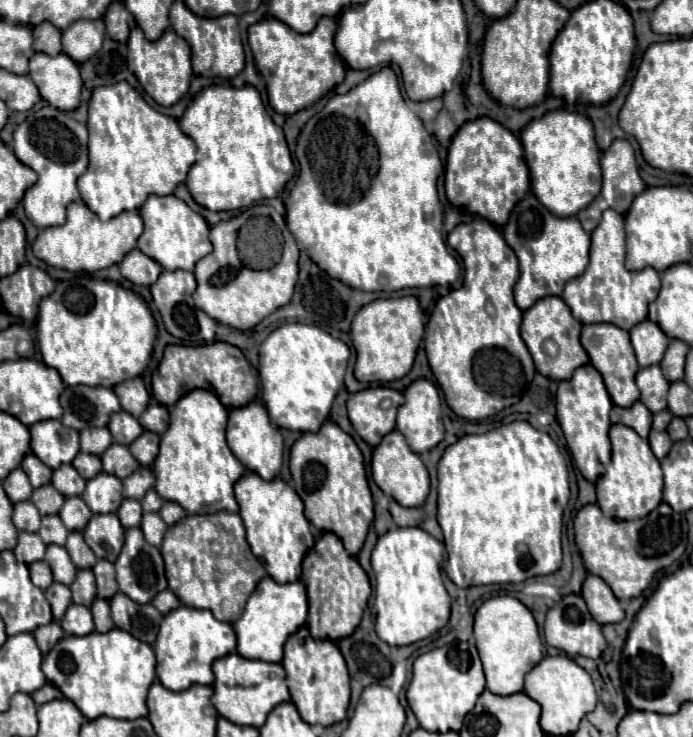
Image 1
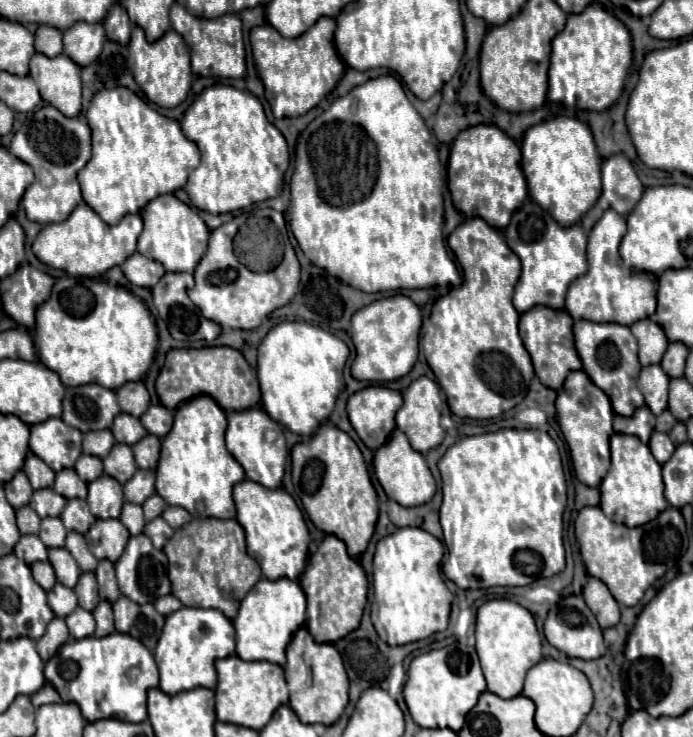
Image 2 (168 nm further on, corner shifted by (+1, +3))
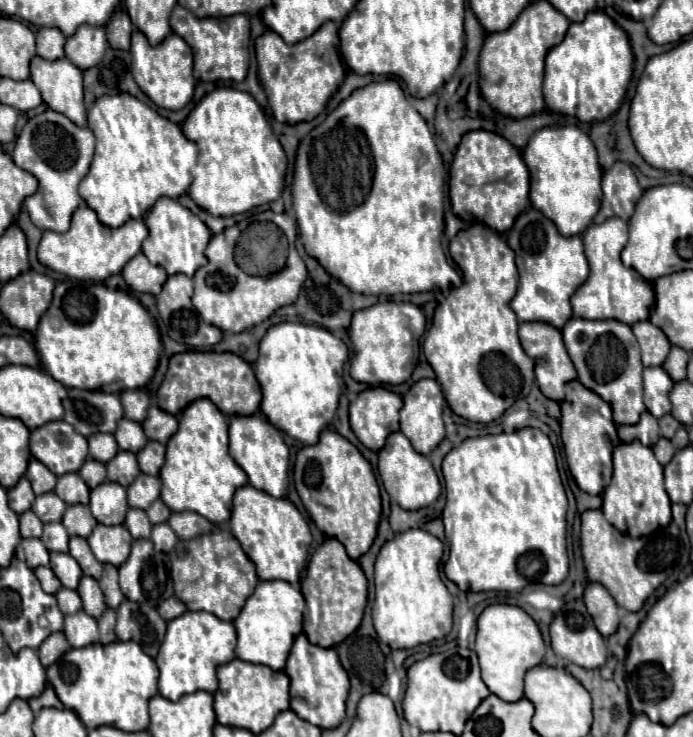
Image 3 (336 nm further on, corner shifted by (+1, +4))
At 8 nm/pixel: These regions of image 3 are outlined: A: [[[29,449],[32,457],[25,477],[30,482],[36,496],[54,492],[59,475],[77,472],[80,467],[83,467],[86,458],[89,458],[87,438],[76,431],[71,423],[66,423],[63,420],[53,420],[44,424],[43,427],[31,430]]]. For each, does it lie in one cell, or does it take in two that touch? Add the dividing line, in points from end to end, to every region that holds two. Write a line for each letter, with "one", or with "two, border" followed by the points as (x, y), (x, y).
A: two, border (32, 457), (41, 461), (57, 476)

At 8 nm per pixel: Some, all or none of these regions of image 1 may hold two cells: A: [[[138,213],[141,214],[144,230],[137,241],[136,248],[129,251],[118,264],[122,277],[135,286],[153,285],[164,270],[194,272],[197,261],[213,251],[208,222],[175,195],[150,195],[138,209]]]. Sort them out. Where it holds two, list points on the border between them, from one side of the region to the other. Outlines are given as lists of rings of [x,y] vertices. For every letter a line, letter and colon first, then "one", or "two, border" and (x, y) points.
A: two, border (136, 248), (138, 247), (154, 258), (164, 269)

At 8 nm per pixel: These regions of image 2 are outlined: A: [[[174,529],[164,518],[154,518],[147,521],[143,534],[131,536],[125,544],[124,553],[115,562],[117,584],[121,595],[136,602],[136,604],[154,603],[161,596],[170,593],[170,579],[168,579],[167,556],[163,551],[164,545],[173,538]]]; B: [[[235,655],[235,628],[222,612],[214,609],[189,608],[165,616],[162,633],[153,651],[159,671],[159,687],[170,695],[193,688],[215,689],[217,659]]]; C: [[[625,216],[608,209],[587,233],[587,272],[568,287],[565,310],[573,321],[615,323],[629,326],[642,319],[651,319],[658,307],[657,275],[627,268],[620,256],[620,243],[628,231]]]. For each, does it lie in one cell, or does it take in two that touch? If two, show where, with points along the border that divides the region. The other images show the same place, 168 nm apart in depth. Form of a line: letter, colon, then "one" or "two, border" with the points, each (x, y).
A: two, border (143, 534), (157, 548), (162, 550)
B: one
C: one

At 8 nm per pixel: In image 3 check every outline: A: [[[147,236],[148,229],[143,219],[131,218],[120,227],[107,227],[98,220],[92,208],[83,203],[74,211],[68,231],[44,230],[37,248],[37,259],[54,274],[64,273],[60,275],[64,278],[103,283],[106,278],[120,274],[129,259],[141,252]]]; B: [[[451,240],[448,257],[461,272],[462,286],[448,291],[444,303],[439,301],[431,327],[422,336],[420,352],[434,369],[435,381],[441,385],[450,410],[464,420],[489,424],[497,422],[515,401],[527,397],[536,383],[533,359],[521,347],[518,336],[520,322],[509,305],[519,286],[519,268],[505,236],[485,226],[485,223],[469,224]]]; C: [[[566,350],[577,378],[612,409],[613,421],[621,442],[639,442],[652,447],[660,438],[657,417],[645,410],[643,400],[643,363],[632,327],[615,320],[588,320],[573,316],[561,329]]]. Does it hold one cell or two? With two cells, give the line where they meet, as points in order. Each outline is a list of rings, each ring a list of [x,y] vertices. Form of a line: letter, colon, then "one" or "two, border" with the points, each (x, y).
A: one
B: one
C: two, border (645, 410), (634, 424), (619, 424), (617, 426)

